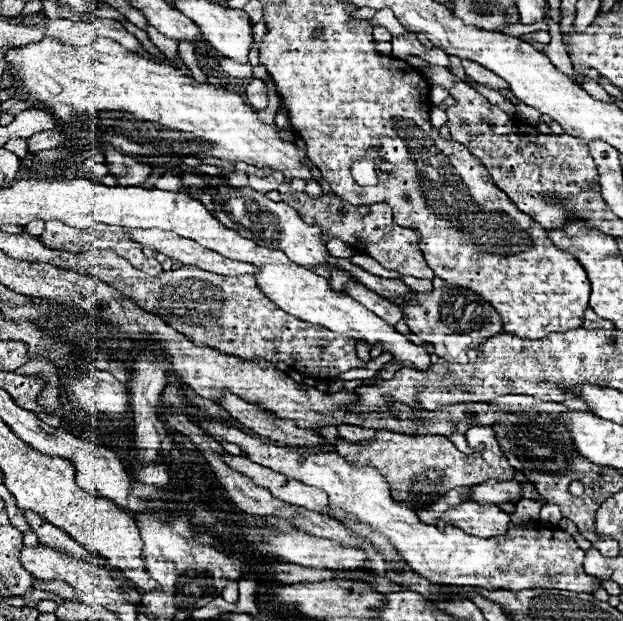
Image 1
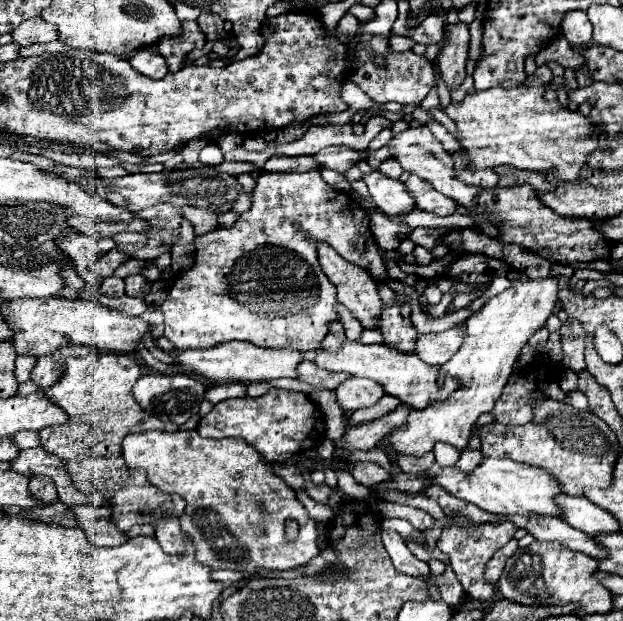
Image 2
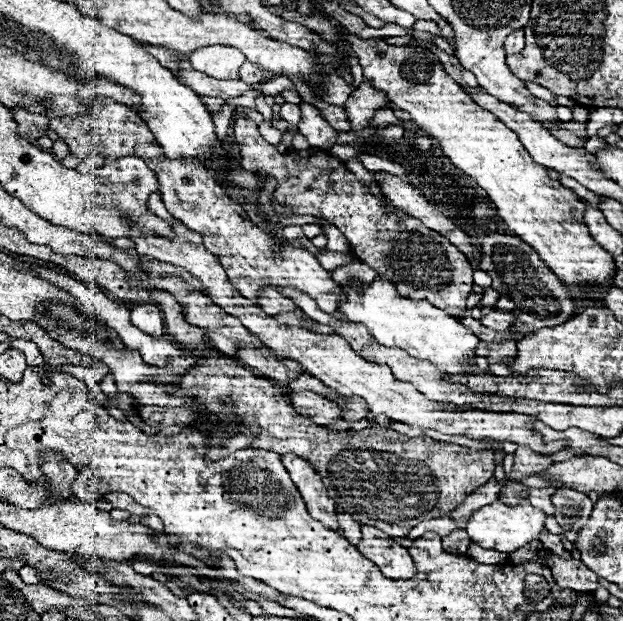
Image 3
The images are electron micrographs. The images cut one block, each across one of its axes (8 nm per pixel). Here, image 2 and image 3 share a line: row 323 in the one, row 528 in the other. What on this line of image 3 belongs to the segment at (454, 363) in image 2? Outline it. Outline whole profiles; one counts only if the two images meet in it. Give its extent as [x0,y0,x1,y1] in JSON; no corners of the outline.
[466,500,546,554]

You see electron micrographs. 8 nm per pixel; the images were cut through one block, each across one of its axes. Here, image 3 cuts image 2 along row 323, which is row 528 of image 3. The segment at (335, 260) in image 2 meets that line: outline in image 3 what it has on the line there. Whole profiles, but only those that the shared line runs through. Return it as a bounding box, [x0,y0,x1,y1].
[356,524,416,578]

